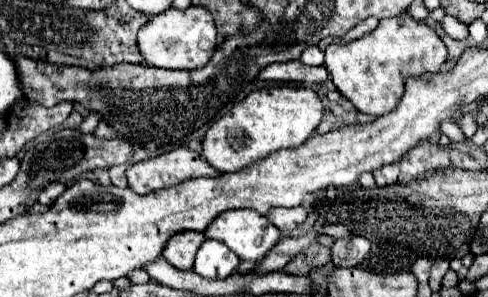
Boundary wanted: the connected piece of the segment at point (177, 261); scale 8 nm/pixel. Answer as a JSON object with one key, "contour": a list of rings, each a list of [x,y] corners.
{"contour":[[[179,232],[167,242],[163,258],[177,270],[191,270],[195,254],[203,242],[205,242],[203,232]]]}

